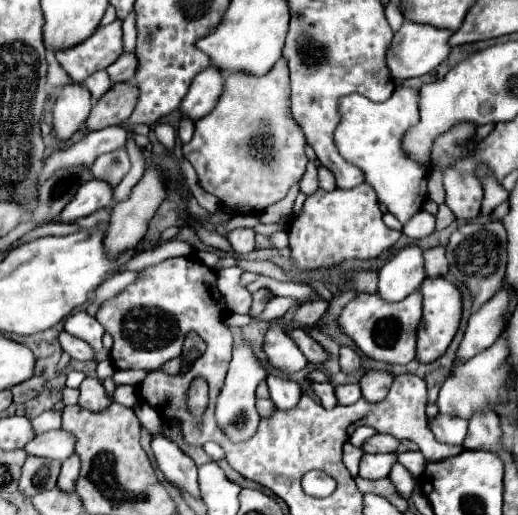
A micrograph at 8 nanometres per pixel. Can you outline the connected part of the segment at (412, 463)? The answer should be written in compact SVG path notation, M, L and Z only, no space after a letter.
M402 452L398 454L398 462L416 478L420 478L420 472L424 472L426 466L426 458L422 456L422 452Z

